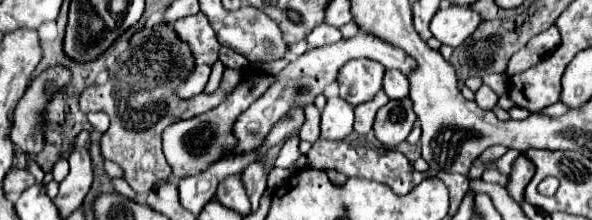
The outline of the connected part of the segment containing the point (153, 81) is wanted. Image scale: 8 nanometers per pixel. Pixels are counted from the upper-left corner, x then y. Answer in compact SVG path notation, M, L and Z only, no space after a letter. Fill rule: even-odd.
M157 24L155 28L143 28L137 34L133 34L131 38L131 48L127 52L123 52L109 68L109 80L105 86L91 86L87 88L87 92L83 92L81 96L81 108L83 112L105 112L111 118L111 126L109 130L103 134L101 138L101 152L107 160L113 160L115 164L119 164L125 172L125 182L139 194L139 196L147 196L155 186L161 184L161 180L167 180L171 176L171 166L167 164L163 150L161 150L161 132L169 126L175 124L179 120L189 120L193 116L199 116L215 106L219 106L225 96L241 82L241 70L225 70L223 80L219 84L219 88L213 94L199 94L193 96L191 100L175 100L175 96L171 96L171 92L175 92L175 88L179 84L183 84L183 80L187 78L187 72L191 72L191 52L187 52L187 44L179 42L173 26L169 24Z

